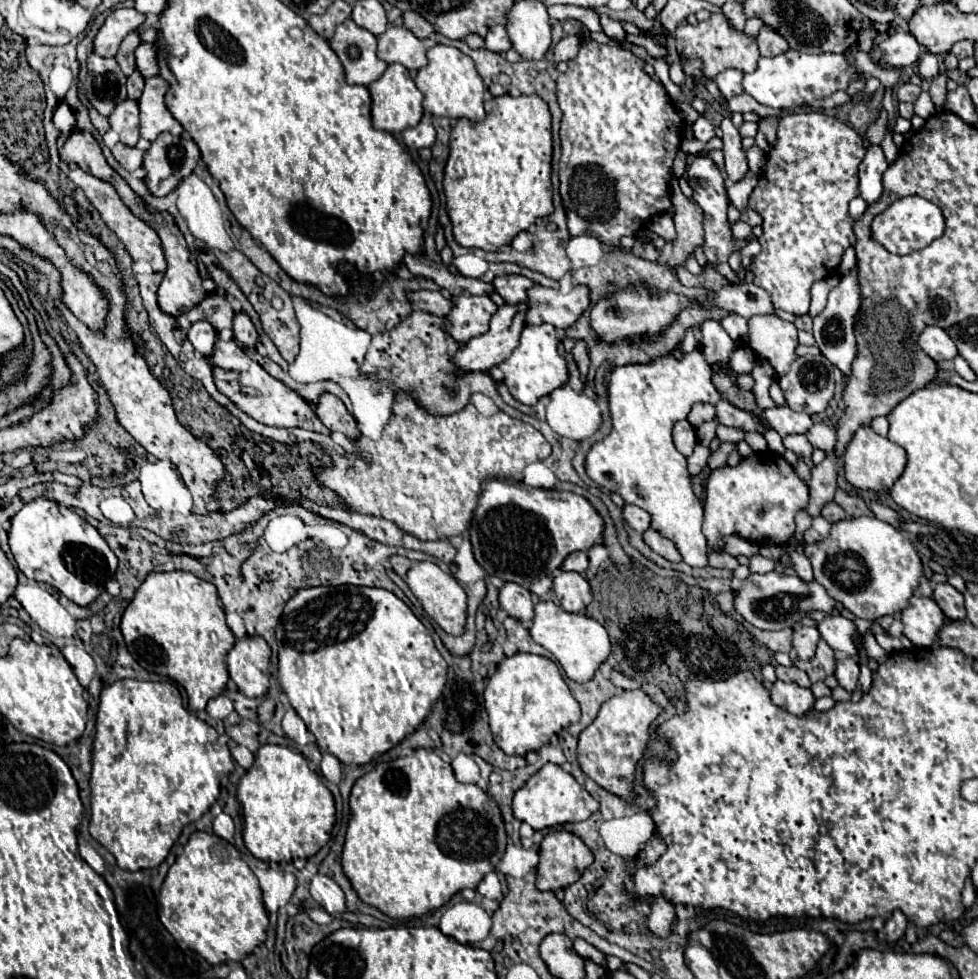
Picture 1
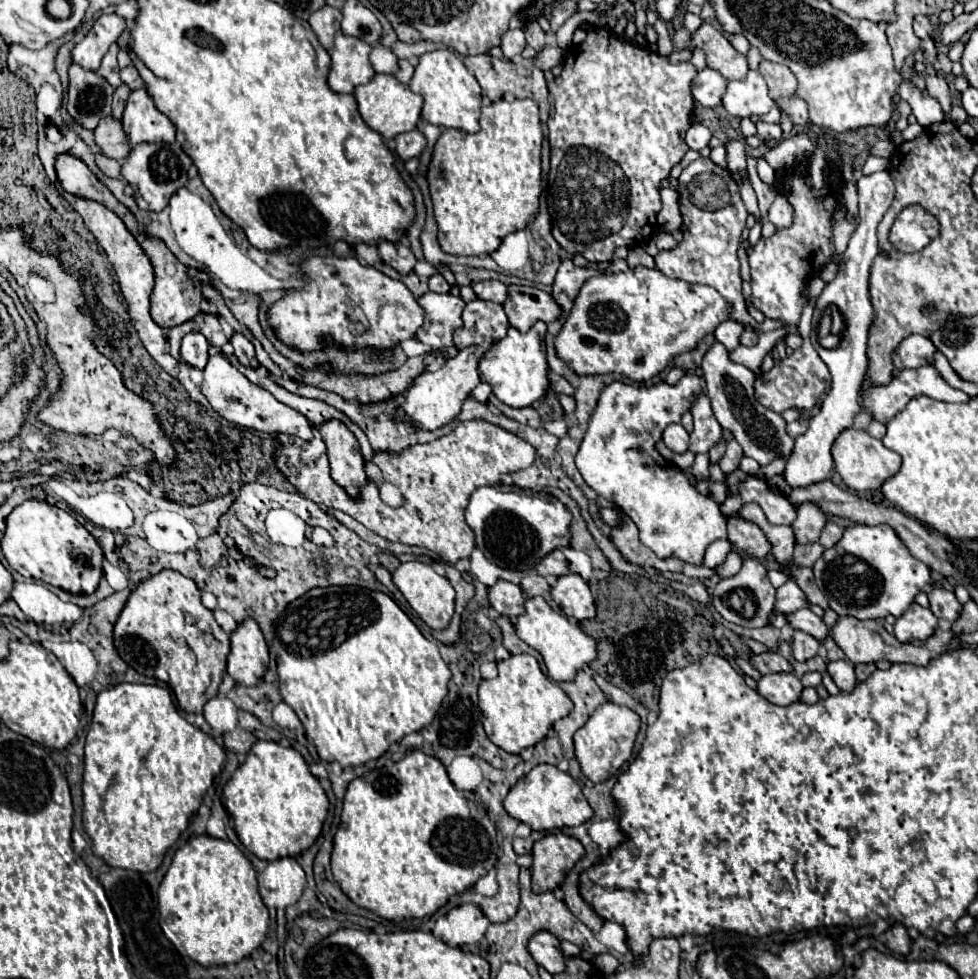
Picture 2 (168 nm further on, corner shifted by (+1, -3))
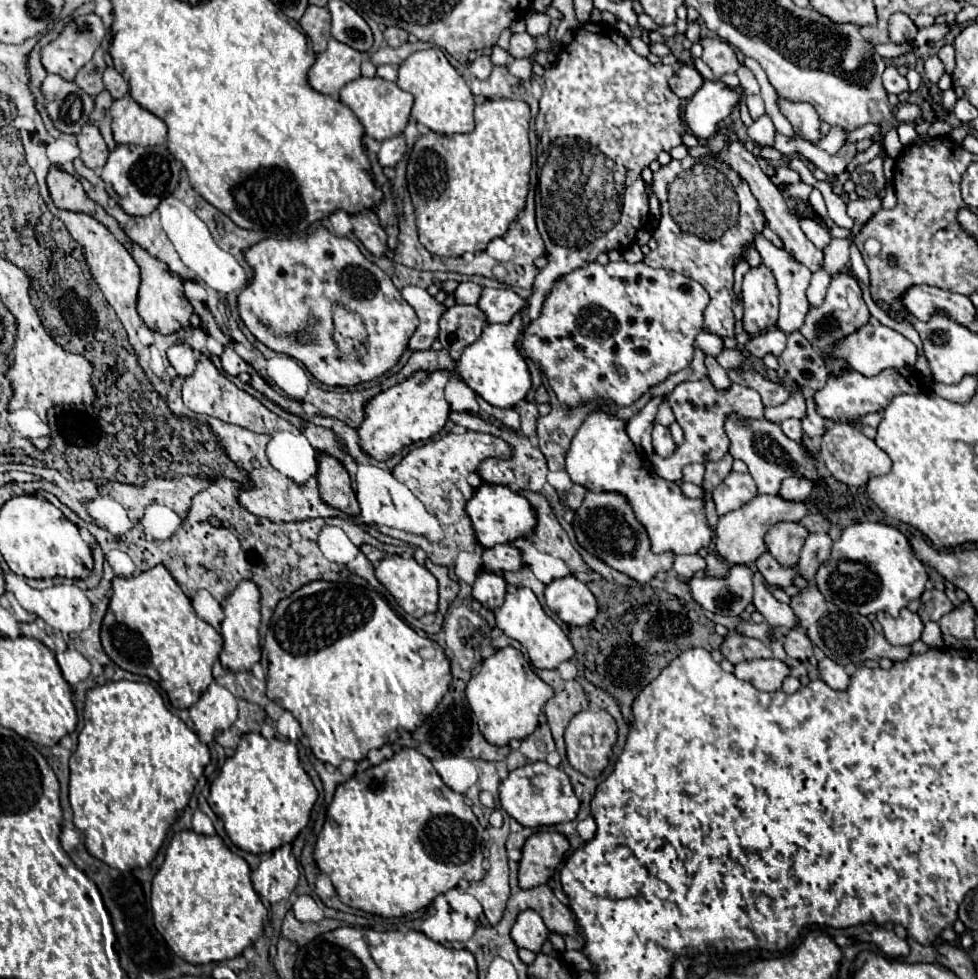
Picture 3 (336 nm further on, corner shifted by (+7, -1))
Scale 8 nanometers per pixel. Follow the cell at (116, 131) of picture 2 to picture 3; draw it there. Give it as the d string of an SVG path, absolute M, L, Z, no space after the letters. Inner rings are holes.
M85 124L81 132L77 134L77 146L81 150L79 158L87 168L101 170L101 164L105 164L105 156L109 156L109 150L105 148L105 142L101 140L101 132L93 128L91 124Z

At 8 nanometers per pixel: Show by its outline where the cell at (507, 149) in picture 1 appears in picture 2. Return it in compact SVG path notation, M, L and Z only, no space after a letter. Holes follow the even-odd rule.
M531 98L513 102L497 100L481 108L479 124L481 130L475 134L447 128L435 144L433 160L427 170L435 220L439 226L439 244L445 252L459 256L479 256L495 252L507 234L525 230L539 210L543 130L539 122L537 102Z

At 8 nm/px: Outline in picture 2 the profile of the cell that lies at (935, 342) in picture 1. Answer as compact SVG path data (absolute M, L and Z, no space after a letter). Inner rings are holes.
M911 334L895 350L895 366L901 370L901 368L919 368L923 364L931 364L935 352L937 348L927 336Z

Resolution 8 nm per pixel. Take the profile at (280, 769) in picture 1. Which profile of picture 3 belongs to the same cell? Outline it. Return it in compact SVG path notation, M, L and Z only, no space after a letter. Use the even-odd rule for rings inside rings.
M253 732L241 736L235 754L225 760L219 776L211 784L211 792L207 798L211 810L223 820L229 840L237 848L251 854L273 852L283 844L291 844L297 838L297 834L307 826L315 800L317 790L307 772L301 768L297 746L285 740L265 740L261 734Z

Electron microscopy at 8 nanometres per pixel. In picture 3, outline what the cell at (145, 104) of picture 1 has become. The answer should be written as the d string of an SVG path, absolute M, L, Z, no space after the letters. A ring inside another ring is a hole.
M129 94L111 106L113 138L117 144L159 146L167 138L167 126L161 118L141 108Z

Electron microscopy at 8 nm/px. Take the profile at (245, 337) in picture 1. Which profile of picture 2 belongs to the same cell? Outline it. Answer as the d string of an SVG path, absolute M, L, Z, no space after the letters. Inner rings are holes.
M233 334L231 344L233 344L235 356L239 358L241 364L249 364L255 358L255 348L253 348L253 344L243 334Z

